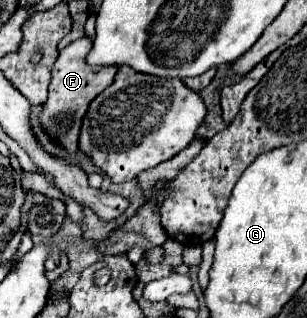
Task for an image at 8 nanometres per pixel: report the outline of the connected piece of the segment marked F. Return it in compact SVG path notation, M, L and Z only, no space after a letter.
M82 37L82 39L72 41L68 47L64 47L60 51L60 57L54 63L54 69L52 69L50 97L48 97L46 107L42 111L42 123L44 123L46 131L54 139L58 139L70 153L74 153L76 147L78 147L80 123L82 123L82 117L84 117L88 105L92 103L92 99L96 95L100 95L114 81L114 75L118 71L116 65L108 65L108 67L88 65L86 55L90 53L90 49L92 49L92 39Z

